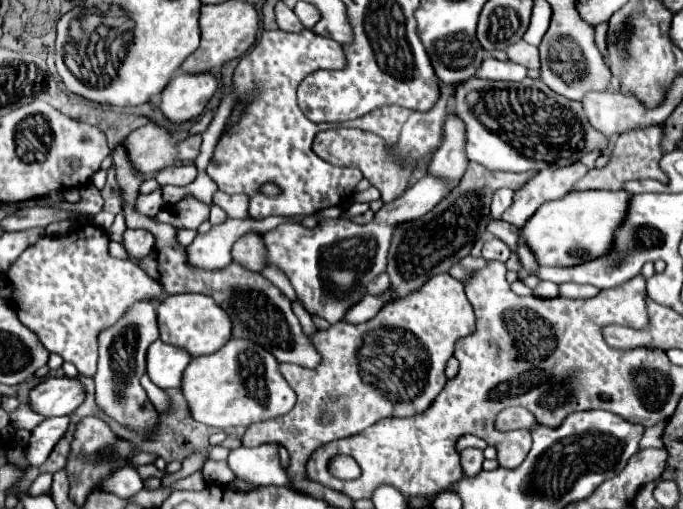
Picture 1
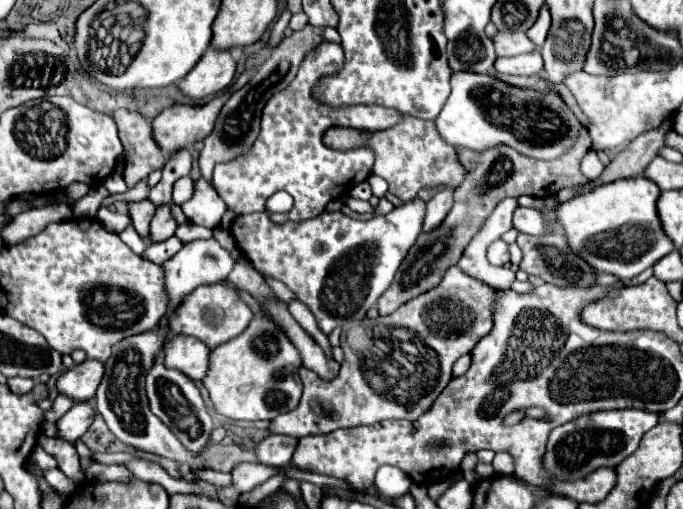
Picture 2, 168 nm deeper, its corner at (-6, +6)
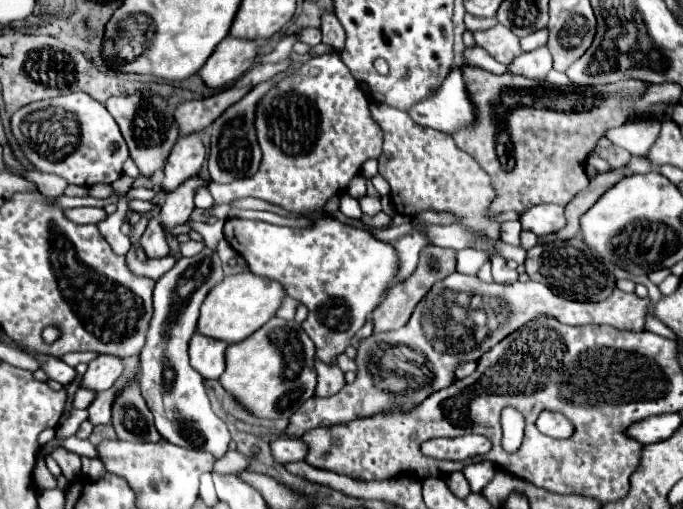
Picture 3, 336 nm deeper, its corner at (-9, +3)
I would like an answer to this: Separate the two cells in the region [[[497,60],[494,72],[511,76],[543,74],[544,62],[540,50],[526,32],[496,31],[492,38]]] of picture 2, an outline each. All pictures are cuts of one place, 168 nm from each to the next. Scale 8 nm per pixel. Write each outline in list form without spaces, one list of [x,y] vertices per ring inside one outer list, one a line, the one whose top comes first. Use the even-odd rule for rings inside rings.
[[[497,30],[492,41],[495,46],[496,55],[499,57],[514,57],[514,55],[533,53],[539,50],[538,46],[527,37],[526,32],[504,32]]]
[[[540,50],[533,53],[499,57],[494,63],[494,72],[511,76],[533,76],[543,74],[544,62]]]

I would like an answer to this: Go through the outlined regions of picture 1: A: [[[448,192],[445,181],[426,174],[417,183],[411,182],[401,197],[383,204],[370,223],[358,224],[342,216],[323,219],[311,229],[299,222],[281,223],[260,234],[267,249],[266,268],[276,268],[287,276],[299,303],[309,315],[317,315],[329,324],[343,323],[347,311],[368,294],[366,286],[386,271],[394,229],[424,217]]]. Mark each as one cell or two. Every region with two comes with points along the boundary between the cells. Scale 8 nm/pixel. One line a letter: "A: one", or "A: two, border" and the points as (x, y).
A: one

